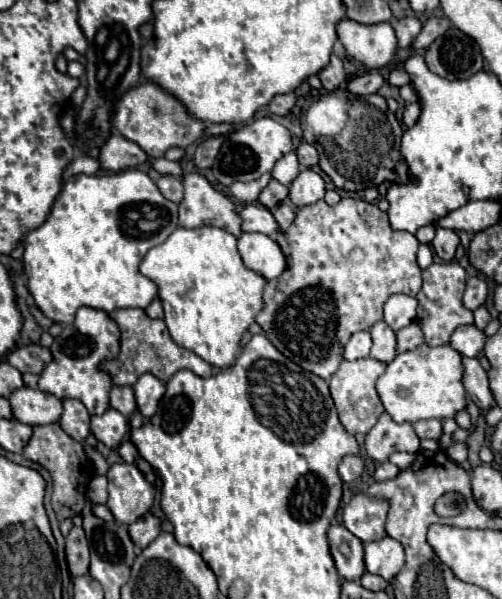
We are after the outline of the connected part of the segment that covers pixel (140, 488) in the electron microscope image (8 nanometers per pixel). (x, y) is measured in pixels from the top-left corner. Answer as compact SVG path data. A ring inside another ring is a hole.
M114 463L108 469L108 509L120 523L134 523L154 503L154 487L136 465Z

